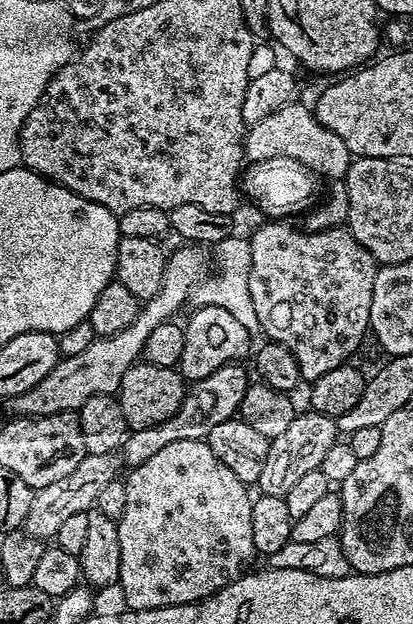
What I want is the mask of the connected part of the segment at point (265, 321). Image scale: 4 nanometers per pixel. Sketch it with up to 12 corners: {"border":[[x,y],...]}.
{"border":[[346,226],[249,235],[261,333],[307,383],[368,338],[379,263]]}

